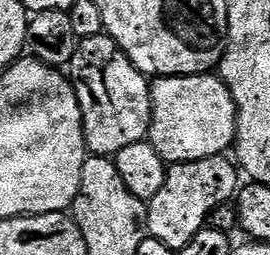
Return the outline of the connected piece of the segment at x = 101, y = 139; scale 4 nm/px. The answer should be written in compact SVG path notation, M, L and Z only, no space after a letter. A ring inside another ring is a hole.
M108 33L78 42L77 52L68 65L77 92L85 126L85 145L92 154L116 157L127 145L144 143L153 120L153 93L150 80L121 52Z

